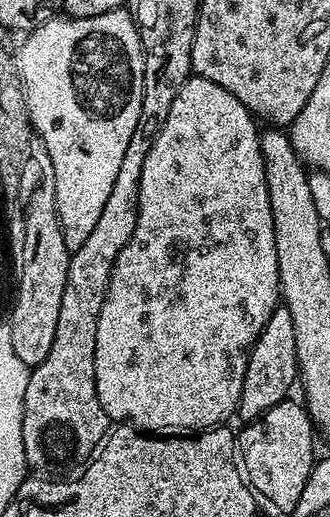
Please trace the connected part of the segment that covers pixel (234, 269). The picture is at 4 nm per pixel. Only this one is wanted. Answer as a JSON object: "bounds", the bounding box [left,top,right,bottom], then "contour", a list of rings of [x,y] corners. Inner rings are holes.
{"bounds":[95,76,280,432],"contour":[[[192,76],[177,92],[173,108],[165,120],[165,128],[153,140],[145,168],[139,181],[139,211],[133,236],[117,256],[105,296],[101,316],[97,320],[97,348],[95,349],[95,387],[97,400],[115,424],[130,424],[144,432],[198,432],[226,423],[227,417],[239,409],[241,388],[245,384],[245,368],[255,343],[255,337],[265,328],[269,316],[280,305],[279,269],[277,268],[277,236],[273,232],[273,208],[269,208],[269,188],[265,184],[265,164],[259,143],[260,127],[250,110],[221,84]]]}

